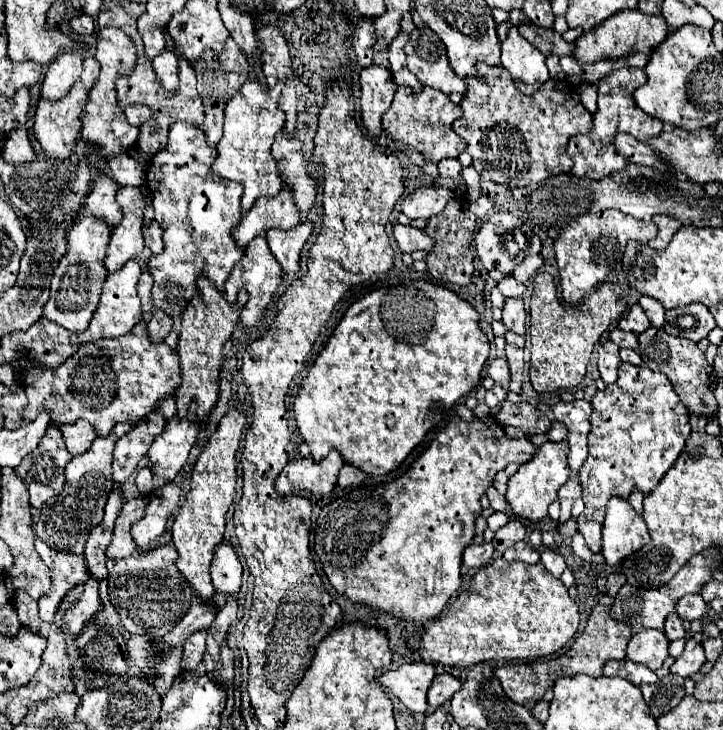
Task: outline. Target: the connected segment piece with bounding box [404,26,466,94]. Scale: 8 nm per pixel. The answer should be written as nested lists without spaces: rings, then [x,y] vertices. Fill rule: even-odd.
[[[428,26],[414,28],[404,52],[408,56],[408,70],[422,82],[422,86],[436,88],[444,94],[464,94],[466,82],[454,74],[446,58],[444,42]]]

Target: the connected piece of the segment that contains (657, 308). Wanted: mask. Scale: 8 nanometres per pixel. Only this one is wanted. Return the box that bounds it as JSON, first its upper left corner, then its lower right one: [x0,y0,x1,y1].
[638,296,666,328]

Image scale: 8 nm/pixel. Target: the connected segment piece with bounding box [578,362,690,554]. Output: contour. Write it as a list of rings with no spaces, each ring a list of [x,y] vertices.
[[[626,362],[618,368],[618,380],[594,394],[592,406],[592,428],[588,434],[590,454],[580,468],[582,500],[586,510],[580,514],[578,530],[588,548],[596,554],[602,550],[600,532],[608,500],[612,496],[628,498],[634,488],[644,494],[654,490],[684,450],[686,440],[690,438],[690,424],[688,410],[678,400],[672,382],[668,382],[664,374]]]

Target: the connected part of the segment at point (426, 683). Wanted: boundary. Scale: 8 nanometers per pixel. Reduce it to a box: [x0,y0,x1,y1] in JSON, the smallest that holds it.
[380,662,436,712]

